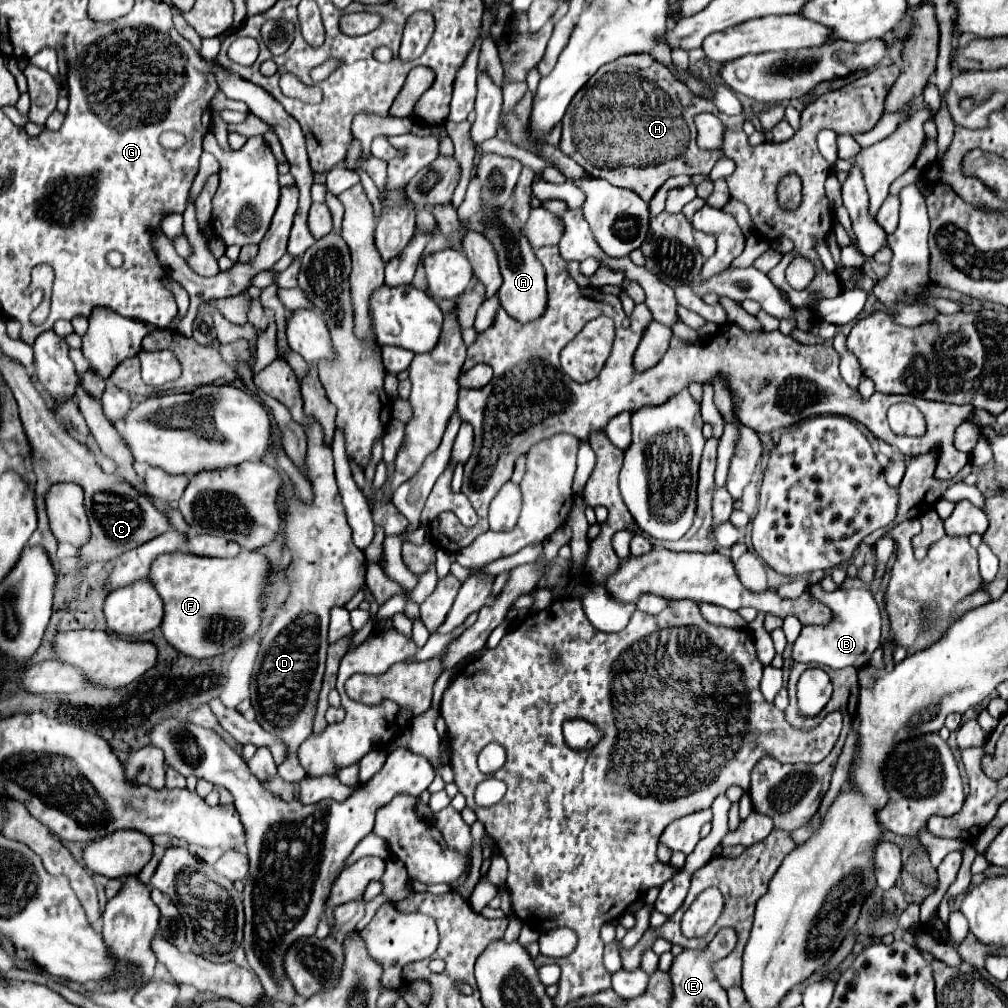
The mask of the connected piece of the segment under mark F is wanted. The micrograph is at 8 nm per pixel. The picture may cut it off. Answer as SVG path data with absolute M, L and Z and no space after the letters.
M249 550L239 552L235 558L205 558L187 552L159 556L151 566L149 578L165 604L165 616L161 624L165 640L181 654L193 658L211 658L237 648L243 638L251 638L261 626L261 614L273 584L273 572L273 564L267 560L267 556Z

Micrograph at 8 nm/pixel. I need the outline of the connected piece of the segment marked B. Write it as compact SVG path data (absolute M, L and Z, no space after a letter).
M821 584L809 586L811 594L827 604L833 612L833 620L827 626L807 626L801 630L799 638L793 644L793 658L797 662L809 662L819 666L831 666L831 668L863 668L867 666L871 654L881 644L881 612L877 602L873 600L871 592L865 588L853 588L853 590L835 590L825 592Z

